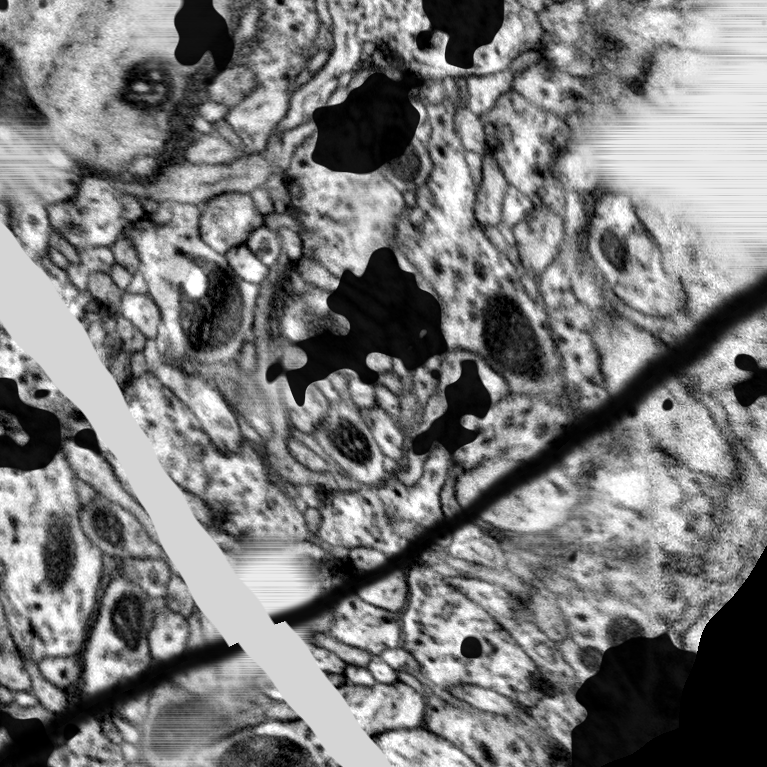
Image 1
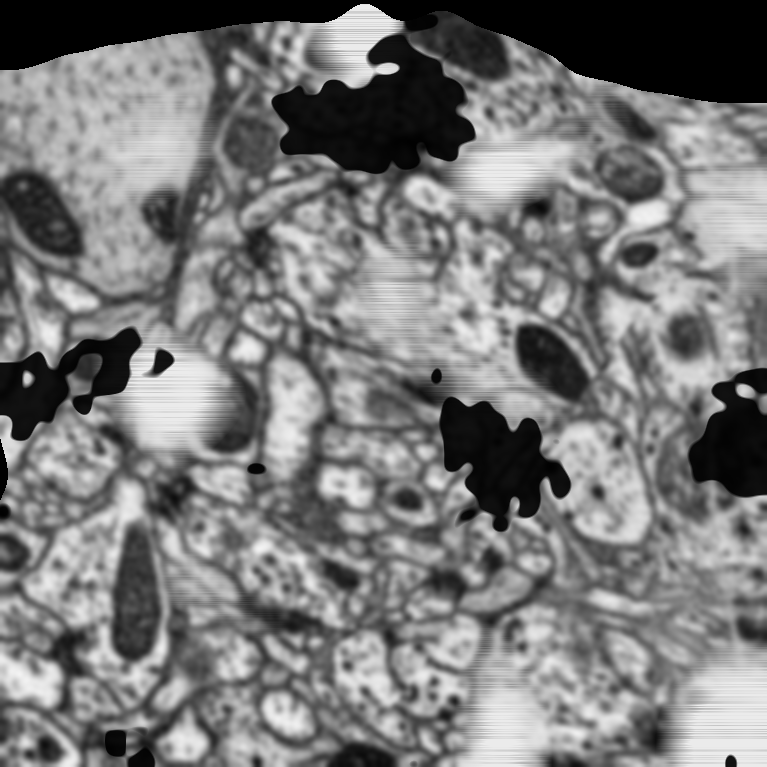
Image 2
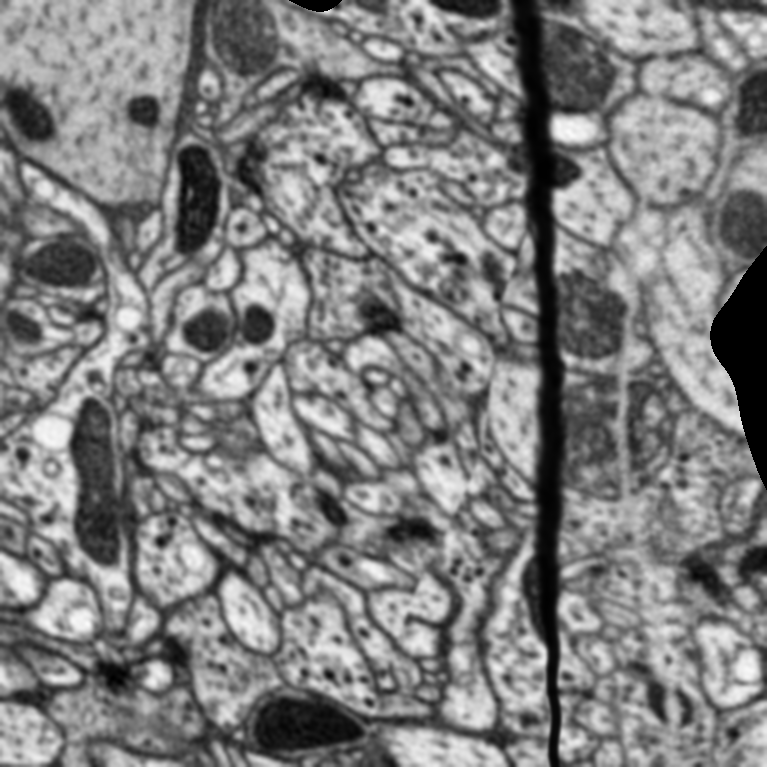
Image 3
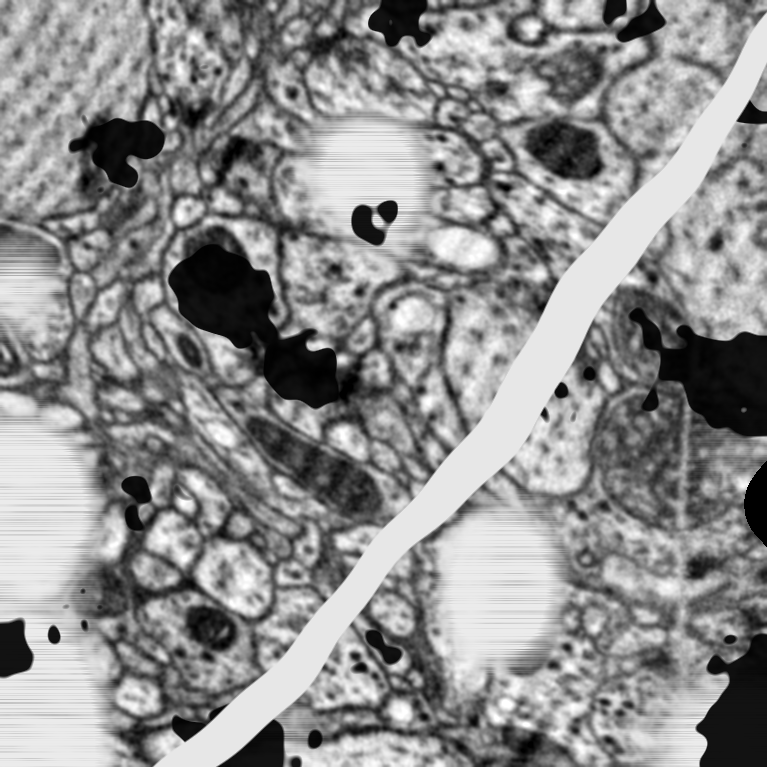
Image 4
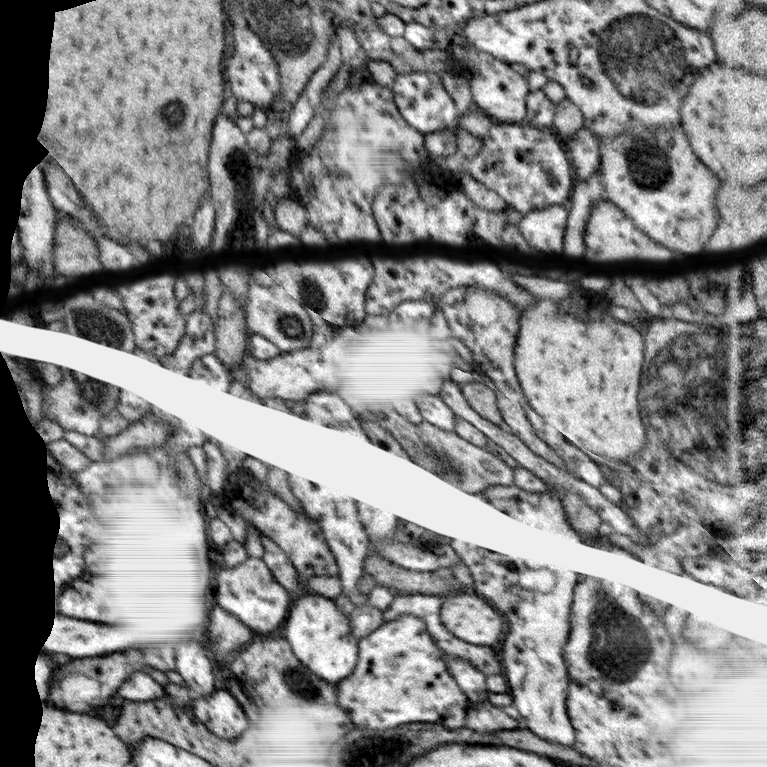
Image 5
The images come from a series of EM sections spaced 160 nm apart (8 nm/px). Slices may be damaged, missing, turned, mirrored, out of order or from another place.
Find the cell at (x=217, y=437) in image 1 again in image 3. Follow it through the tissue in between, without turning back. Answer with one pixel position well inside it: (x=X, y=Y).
(x=182, y=372)

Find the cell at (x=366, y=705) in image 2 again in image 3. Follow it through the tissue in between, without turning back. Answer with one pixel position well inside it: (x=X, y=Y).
(x=417, y=639)

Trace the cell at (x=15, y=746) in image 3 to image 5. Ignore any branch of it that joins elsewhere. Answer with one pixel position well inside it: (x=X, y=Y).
(x=63, y=749)

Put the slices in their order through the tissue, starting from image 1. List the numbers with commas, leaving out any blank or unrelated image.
1, 2, 3, 5, 4

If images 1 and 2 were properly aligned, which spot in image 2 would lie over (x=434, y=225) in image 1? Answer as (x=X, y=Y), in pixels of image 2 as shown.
(x=463, y=303)

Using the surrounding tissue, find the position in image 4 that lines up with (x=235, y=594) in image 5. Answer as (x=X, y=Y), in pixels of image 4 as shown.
(x=148, y=545)

